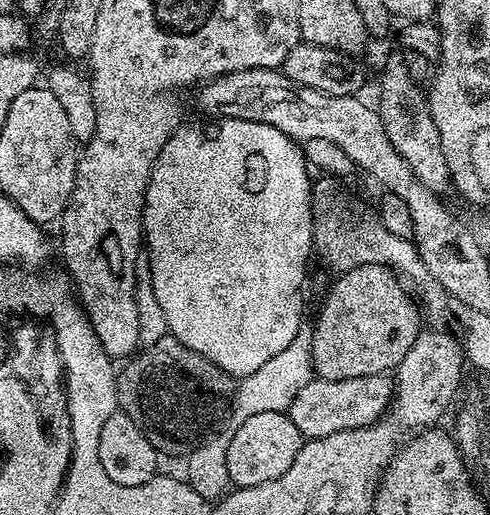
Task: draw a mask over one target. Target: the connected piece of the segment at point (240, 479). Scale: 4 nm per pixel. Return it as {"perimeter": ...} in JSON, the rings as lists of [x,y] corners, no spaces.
{"perimeter":[[[264,412],[249,417],[231,432],[226,449],[226,469],[230,469],[230,484],[236,487],[266,485],[274,477],[282,477],[298,457],[305,443],[298,425],[285,412]]]}

